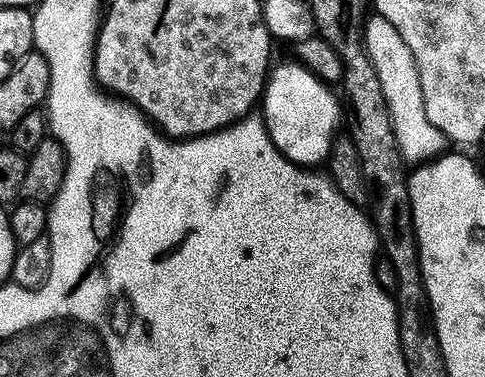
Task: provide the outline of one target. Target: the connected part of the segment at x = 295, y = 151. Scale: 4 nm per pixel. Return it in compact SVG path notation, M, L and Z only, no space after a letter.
M296 60L274 65L267 75L259 110L275 148L296 166L320 167L320 162L322 165L333 149L337 121L342 121L343 110L338 95L329 90L332 89Z

